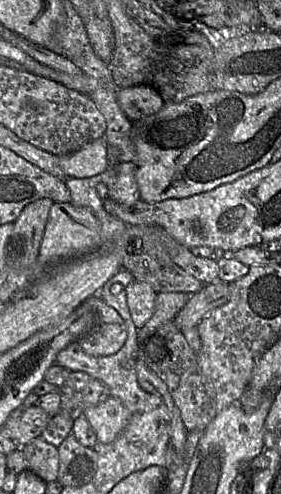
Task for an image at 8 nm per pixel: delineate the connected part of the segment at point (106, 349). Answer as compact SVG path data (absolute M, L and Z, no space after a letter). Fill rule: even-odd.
M98 295L86 300L95 313L96 320L91 330L76 342L87 354L101 357L116 354L125 344L128 332L125 321Z

